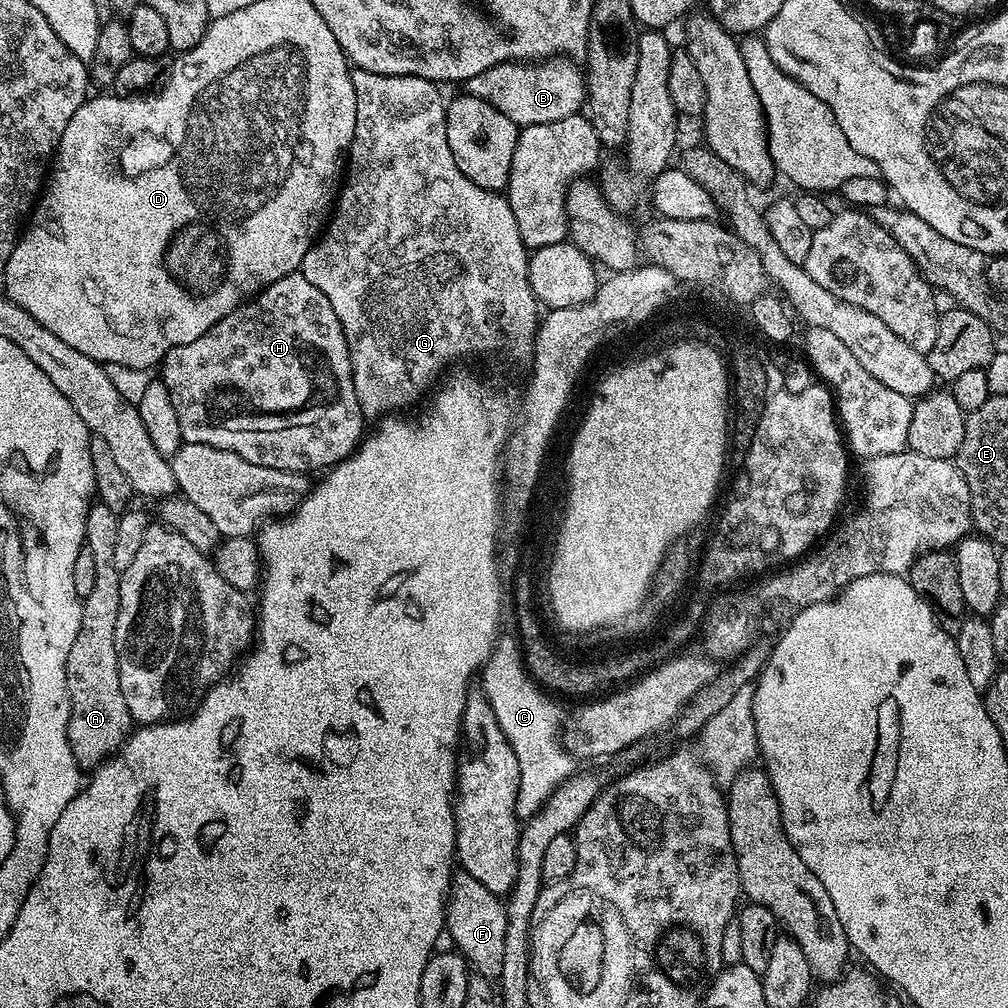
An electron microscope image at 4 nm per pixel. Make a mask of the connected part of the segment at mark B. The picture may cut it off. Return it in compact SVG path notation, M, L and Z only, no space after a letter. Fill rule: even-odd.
M549 58L539 62L509 62L490 66L466 81L467 95L490 102L520 128L542 122L558 122L577 115L586 104L586 76L572 58Z

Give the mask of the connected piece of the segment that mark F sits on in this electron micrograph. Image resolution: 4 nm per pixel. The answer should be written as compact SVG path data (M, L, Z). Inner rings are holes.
M461 871L453 875L452 888L448 892L446 909L446 932L452 935L455 951L459 952L479 975L489 978L499 977L502 970L505 949L507 910L505 901L495 896L478 878Z

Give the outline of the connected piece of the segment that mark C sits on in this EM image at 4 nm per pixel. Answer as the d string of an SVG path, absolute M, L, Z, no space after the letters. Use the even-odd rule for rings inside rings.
M501 635L488 663L482 669L482 691L498 718L498 726L518 758L518 802L516 815L520 818L534 816L554 794L564 780L573 775L574 757L564 747L562 716L557 701L541 688L524 664L522 645L515 635Z

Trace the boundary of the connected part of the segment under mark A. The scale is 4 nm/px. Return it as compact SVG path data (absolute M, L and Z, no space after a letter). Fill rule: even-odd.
M99 502L93 503L86 514L86 530L84 531L84 542L86 547L94 554L94 571L97 575L94 578L94 590L90 590L90 594L82 597L82 626L78 626L78 638L74 638L74 646L70 646L70 654L66 658L66 682L68 683L68 697L70 698L70 722L68 723L68 741L70 742L70 750L74 754L77 764L84 770L95 770L99 764L103 764L112 753L117 752L124 741L132 735L134 731L134 721L130 710L126 710L126 698L122 698L122 682L118 678L118 654L114 646L114 630L118 626L118 606L120 605L120 577L121 573L112 564L114 562L114 541L118 538L118 522L119 515L110 510L110 506Z

